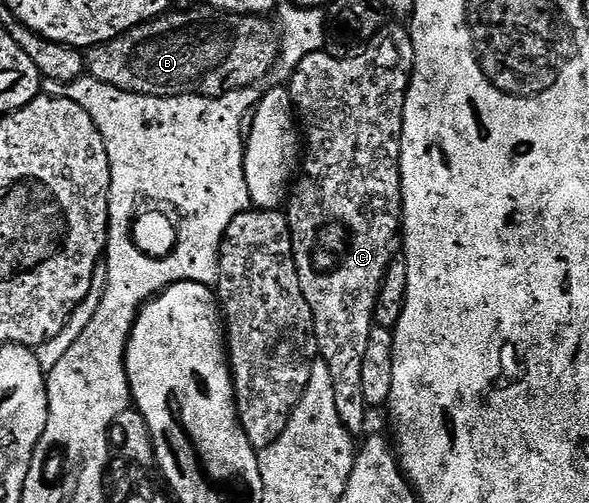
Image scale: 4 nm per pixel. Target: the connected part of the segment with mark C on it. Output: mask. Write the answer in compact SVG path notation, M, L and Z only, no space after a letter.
M387 23L382 26L382 30L371 39L371 41L365 42L351 57L333 57L330 51L323 51L321 53L313 53L308 55L308 59L300 59L300 63L296 67L296 71L290 76L288 82L288 88L290 90L290 97L294 100L296 106L296 117L300 122L301 128L304 130L304 149L310 154L305 154L304 160L301 162L301 172L306 172L306 177L299 176L297 180L293 182L292 188L288 193L288 216L290 219L290 235L294 239L294 262L298 268L298 274L300 275L300 291L304 291L304 299L308 299L308 307L312 307L312 315L314 316L314 334L318 340L318 357L326 362L328 371L332 371L332 387L336 391L336 411L340 415L340 419L345 423L346 430L352 435L359 435L358 433L365 434L366 429L366 412L368 412L368 406L364 399L364 351L368 351L368 335L374 329L374 308L378 302L378 296L380 295L380 287L382 281L386 277L388 267L394 260L399 256L402 247L402 172L400 171L400 151L402 150L402 120L404 119L404 103L406 102L406 92L410 86L410 77L414 73L414 44L410 38L410 30L405 24L402 23Z

